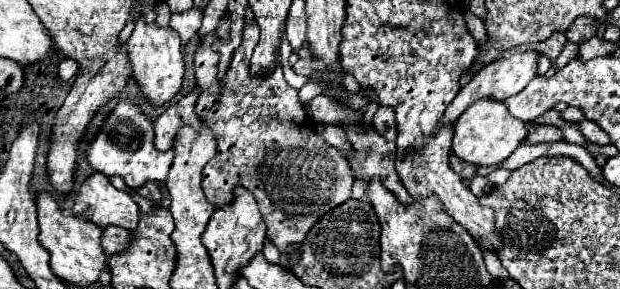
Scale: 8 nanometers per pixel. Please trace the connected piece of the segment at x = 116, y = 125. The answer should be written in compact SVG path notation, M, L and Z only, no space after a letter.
M124 98L114 106L114 110L106 116L104 124L96 132L94 140L86 144L84 154L88 158L88 164L96 172L104 172L108 176L120 176L132 188L144 186L152 180L164 182L172 166L172 160L174 160L174 150L160 152L154 146L152 122L140 110L140 106L130 98Z

